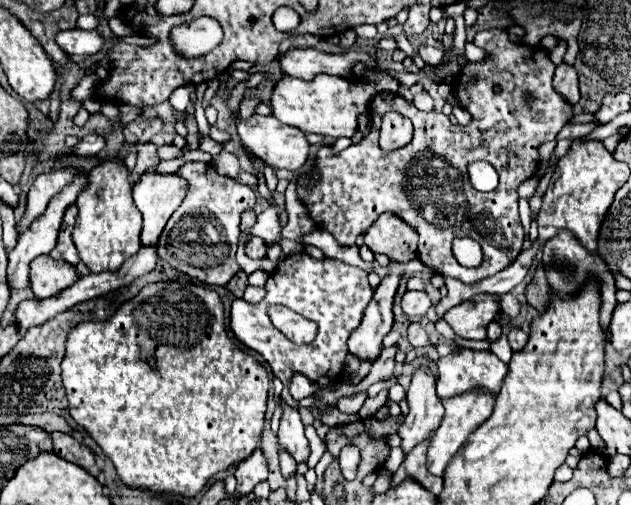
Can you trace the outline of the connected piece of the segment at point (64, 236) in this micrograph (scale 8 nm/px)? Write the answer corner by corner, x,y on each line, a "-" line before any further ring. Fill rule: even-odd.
71,204
63,216
63,224
61,224
61,230
59,230
59,240
57,240
57,246
49,252
51,258
57,258
57,260
67,260
71,266
77,266
79,264
79,256
77,256
77,248
73,244
73,226
75,226
75,216
77,216
77,206

